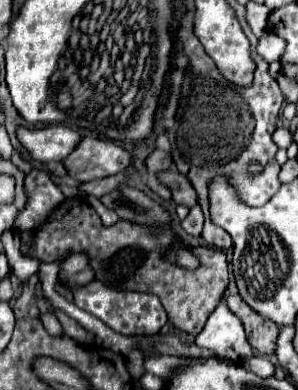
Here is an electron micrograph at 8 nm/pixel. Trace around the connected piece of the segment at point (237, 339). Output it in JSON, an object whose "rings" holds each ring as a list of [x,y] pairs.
{"rings":[[[225,301],[217,305],[217,309],[209,315],[205,329],[197,335],[195,343],[205,349],[213,349],[213,353],[221,359],[225,355],[233,355],[231,359],[241,363],[253,355],[251,345],[247,343],[243,323],[229,311]]]}

